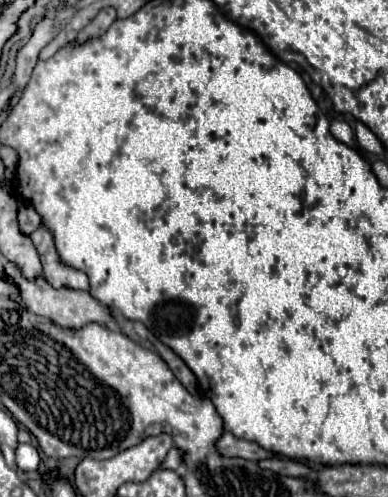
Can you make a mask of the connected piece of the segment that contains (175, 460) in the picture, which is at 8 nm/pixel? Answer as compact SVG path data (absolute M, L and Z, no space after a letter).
M173 447L173 449L167 453L165 461L159 465L159 469L179 469L179 467L183 465L183 459L185 459L185 453L181 453L181 449Z

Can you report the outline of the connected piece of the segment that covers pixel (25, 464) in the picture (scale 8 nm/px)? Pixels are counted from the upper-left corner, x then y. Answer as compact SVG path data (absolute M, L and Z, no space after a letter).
M19 443L15 449L15 461L21 471L37 471L39 467L39 451L29 443Z

